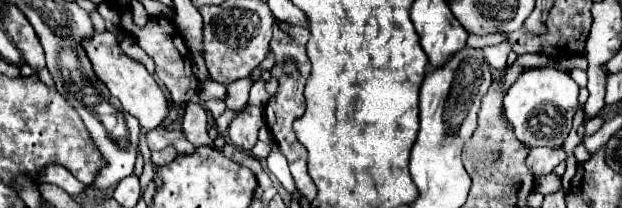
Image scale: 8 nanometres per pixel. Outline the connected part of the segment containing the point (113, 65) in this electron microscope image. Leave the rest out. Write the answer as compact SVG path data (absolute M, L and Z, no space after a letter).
M107 31L95 33L95 37L91 41L85 41L85 51L93 63L97 77L107 85L109 93L121 101L123 109L127 113L131 113L133 117L137 117L143 129L147 129L147 131L157 129L163 123L163 119L169 115L169 103L167 103L165 93L155 83L155 79L147 73L147 69L141 63L127 57L121 51L115 35L107 33Z

